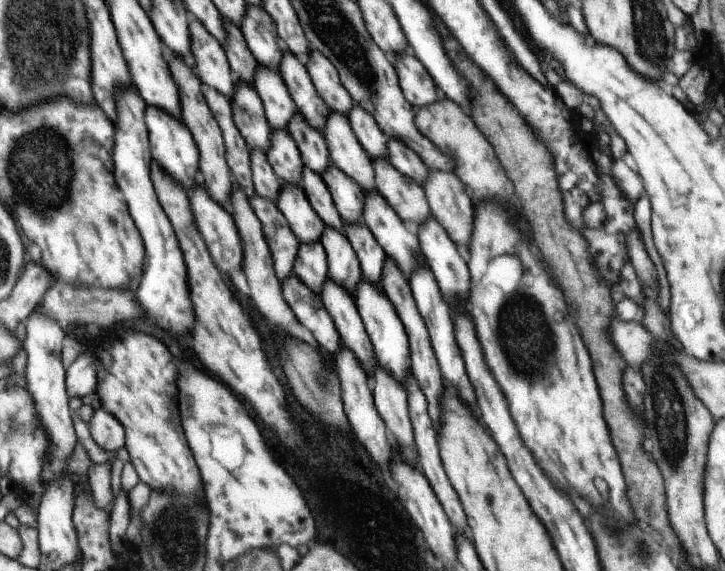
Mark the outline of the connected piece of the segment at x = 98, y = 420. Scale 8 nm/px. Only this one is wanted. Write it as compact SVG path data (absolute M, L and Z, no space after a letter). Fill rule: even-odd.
M104 407L95 410L89 427L90 435L101 449L105 451L126 449L126 431L123 424Z

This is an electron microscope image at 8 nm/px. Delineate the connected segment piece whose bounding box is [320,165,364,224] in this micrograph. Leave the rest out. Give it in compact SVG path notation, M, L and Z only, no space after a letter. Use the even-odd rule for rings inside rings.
M329 165L320 178L342 222L347 222L347 224L362 222L364 194L359 186L351 178L347 178L339 168L332 165Z

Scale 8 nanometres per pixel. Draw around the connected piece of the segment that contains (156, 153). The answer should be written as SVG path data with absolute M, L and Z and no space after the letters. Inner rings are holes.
M148 106L146 124L149 128L153 159L161 164L161 168L169 173L173 180L179 180L181 184L185 184L183 188L191 192L196 187L197 181L202 181L202 179L200 148L193 134L189 132L188 125L175 116L169 116L169 112L165 112L157 106Z

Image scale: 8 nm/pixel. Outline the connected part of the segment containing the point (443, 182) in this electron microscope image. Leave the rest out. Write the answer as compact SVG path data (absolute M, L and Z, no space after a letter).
M429 170L428 179L421 185L431 218L451 236L455 244L467 244L471 236L473 208L453 172Z

